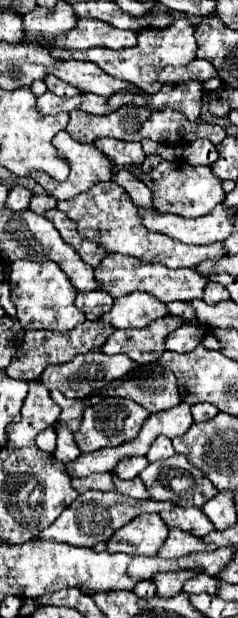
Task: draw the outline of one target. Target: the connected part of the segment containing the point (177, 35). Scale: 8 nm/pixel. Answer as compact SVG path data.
M176 20L166 30L140 30L138 32L138 44L134 48L126 50L106 50L106 48L90 48L90 50L70 50L70 48L50 48L50 54L58 60L84 60L98 64L106 74L126 80L138 88L142 88L148 94L160 92L158 74L164 66L184 66L190 60L196 58L196 38L194 28L188 20Z

